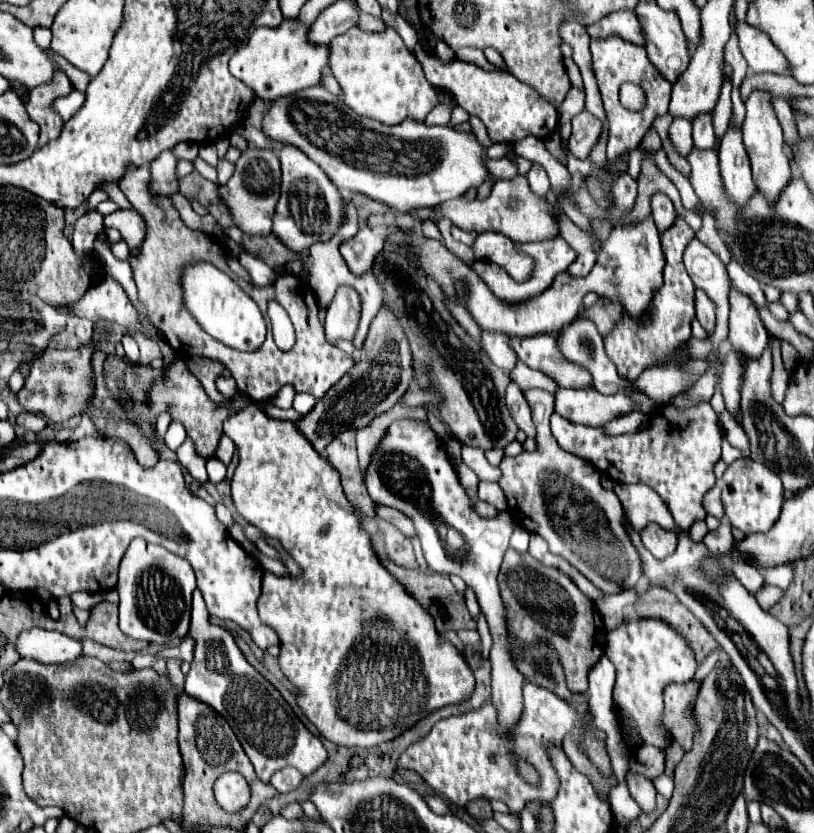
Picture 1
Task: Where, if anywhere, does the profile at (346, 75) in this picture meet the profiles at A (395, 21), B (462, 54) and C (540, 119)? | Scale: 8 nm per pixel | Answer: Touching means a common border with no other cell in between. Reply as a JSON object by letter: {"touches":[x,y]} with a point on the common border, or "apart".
{"A":{"touches":[400,37]},"B":"apart","C":{"touches":[423,70]}}

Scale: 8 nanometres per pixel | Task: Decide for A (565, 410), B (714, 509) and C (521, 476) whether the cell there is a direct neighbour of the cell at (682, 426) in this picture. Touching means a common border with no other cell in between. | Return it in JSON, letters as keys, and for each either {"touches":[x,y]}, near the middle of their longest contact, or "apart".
{"A":{"touches":[576,423]},"B":{"touches":[703,497]},"C":{"touches":[567,451]}}

